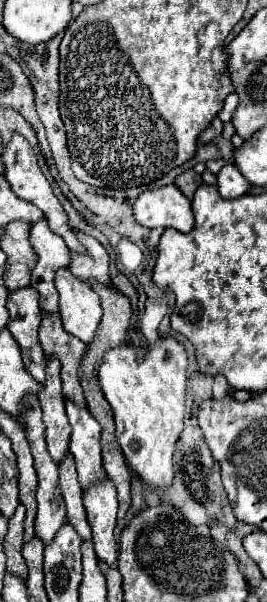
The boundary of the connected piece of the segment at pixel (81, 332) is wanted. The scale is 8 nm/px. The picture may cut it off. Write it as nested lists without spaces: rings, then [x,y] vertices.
[[[59,268],[55,274],[55,286],[59,292],[59,314],[63,328],[89,344],[101,322],[101,304],[93,288],[75,278],[69,268]]]

